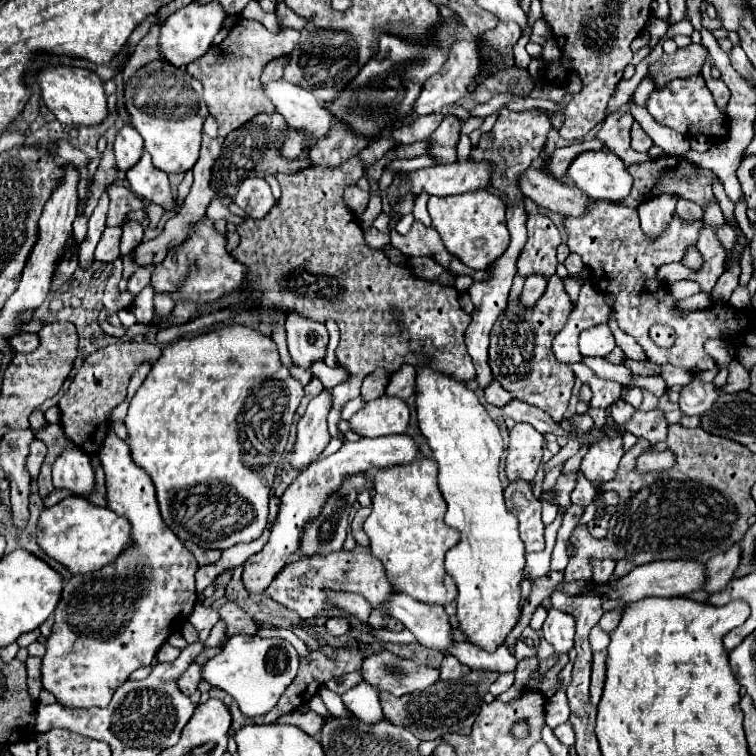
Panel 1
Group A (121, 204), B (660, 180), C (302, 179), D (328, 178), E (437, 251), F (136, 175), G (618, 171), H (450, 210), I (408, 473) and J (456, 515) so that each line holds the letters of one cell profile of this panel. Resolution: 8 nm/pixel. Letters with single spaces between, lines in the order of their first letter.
A
B
C D
E
F
G
H
I
J

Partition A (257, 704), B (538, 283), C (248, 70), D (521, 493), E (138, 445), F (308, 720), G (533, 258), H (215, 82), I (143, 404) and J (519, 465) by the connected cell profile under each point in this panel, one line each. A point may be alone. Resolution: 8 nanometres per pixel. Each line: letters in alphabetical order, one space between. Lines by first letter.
A
B
C H
D
E I
F
G
J

